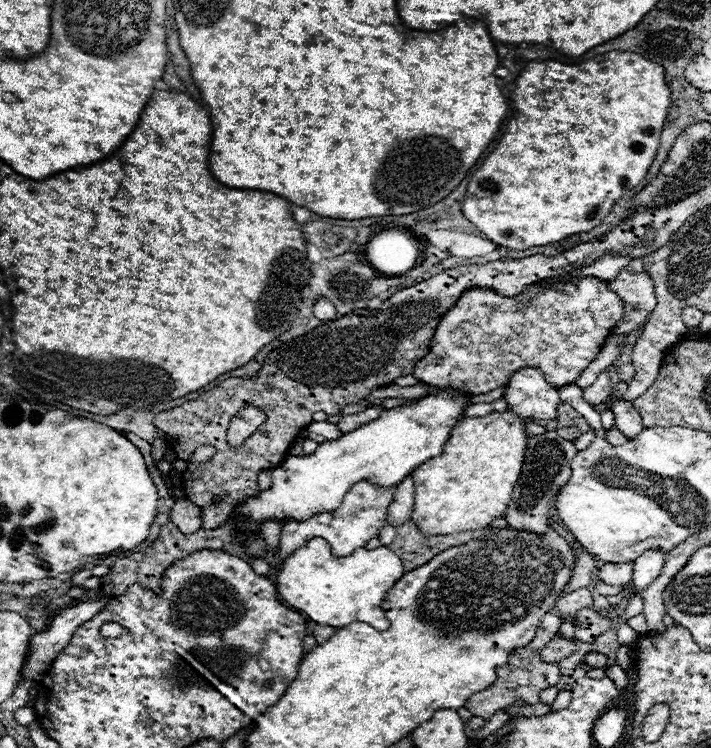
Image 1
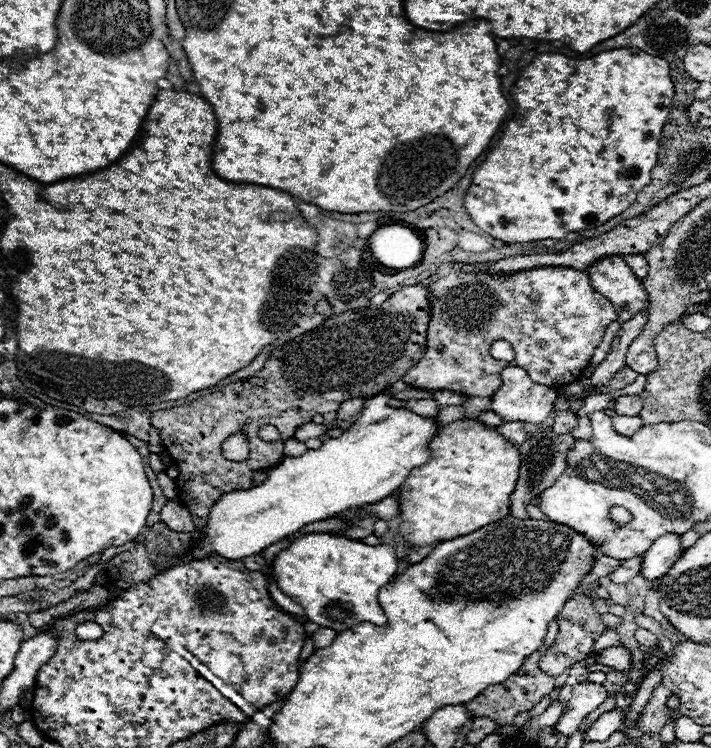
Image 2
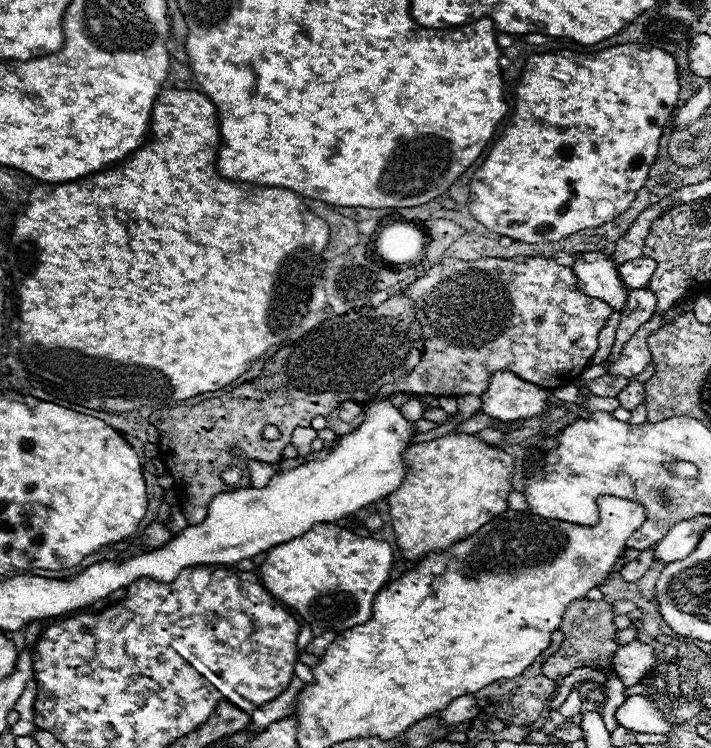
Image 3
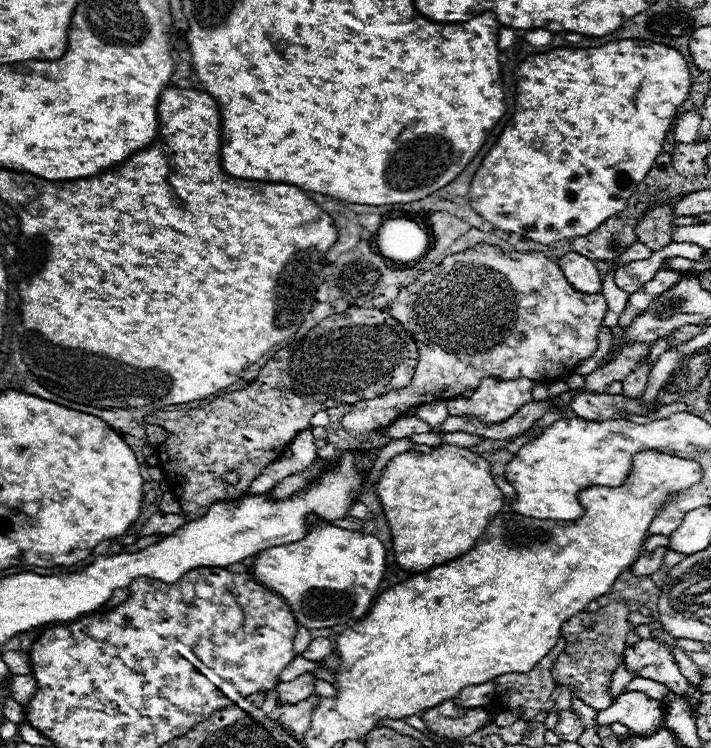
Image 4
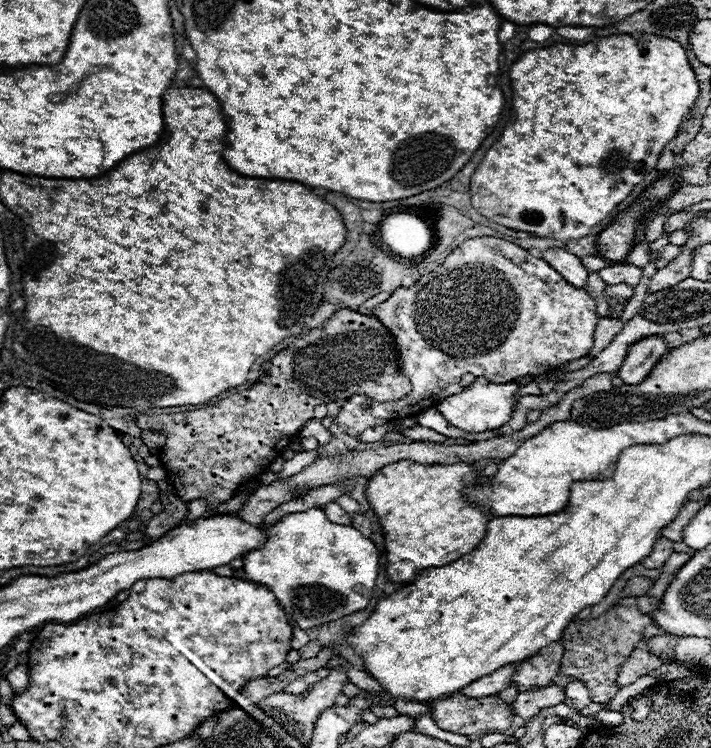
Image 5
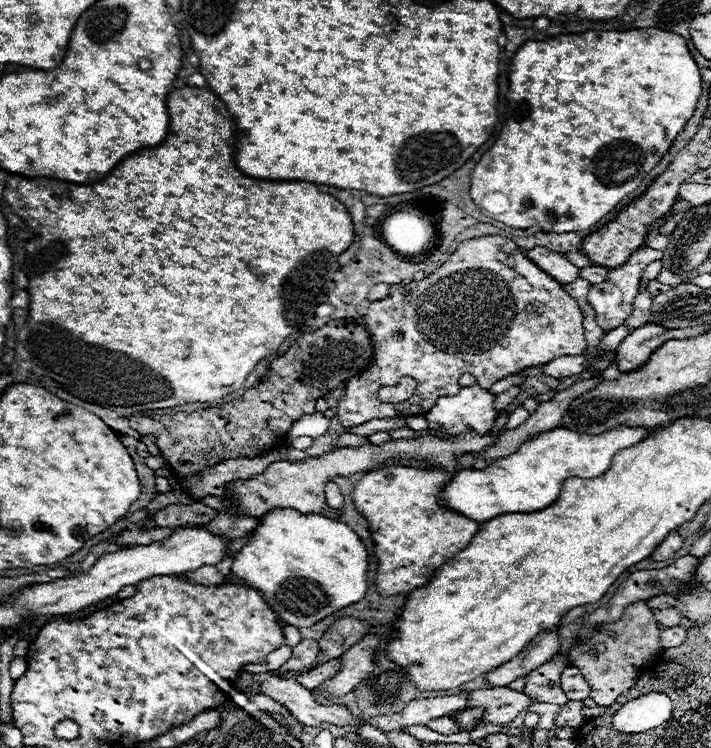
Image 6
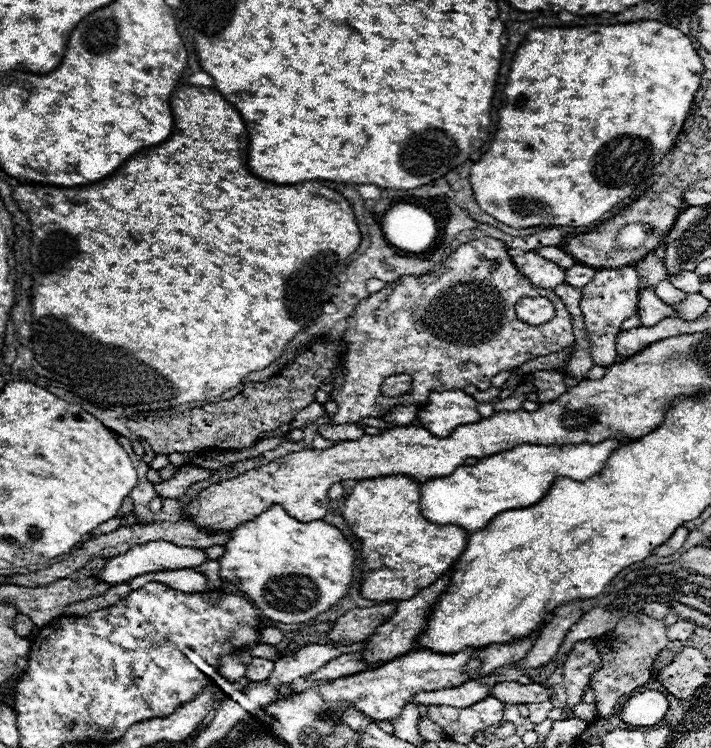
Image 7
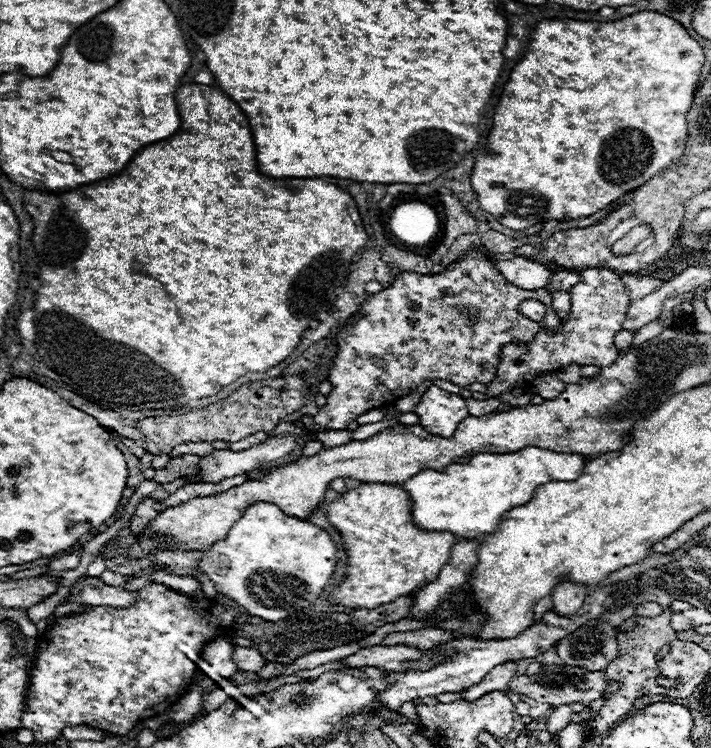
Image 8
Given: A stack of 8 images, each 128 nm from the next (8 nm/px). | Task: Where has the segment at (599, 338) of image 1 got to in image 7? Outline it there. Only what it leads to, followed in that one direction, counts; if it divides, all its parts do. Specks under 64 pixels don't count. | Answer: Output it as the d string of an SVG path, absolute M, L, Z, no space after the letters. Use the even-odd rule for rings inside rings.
M486 236L462 244L432 274L402 276L400 280L388 284L384 290L364 298L356 306L352 316L348 316L348 330L342 334L342 340L348 342L348 352L342 360L340 374L336 376L334 392L330 394L330 400L338 404L338 412L332 416L332 422L354 424L362 418L382 418L394 406L424 406L430 392L434 390L462 390L466 384L474 384L478 390L486 390L492 386L492 378L496 374L514 370L536 356L554 354L574 346L574 330L572 316L566 304L554 294L554 290L536 288L526 276L516 270L506 244L502 240ZM526 296L548 298L554 304L556 316L540 326L530 326L518 320L514 306L520 298ZM394 374L410 374L412 390L398 398L384 398L380 394L382 382Z

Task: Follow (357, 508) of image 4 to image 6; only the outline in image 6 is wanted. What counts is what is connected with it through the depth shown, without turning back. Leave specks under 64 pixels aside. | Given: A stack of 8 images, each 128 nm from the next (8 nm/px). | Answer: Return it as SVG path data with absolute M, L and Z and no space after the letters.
M334 482L326 484L326 502L330 508L344 508L344 498L340 488Z

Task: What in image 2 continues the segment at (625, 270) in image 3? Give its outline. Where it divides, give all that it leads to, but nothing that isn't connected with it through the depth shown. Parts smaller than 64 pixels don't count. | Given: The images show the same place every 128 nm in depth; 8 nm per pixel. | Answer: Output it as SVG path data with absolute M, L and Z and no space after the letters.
M626 256L624 262L632 268L632 272L636 274L636 278L642 280L642 278L646 276L646 272L648 272L648 262L646 262L644 256Z

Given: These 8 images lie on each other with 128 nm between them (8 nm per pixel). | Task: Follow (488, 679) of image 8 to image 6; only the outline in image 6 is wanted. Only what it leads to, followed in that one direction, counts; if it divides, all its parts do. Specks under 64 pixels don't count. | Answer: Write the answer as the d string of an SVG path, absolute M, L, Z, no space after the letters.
M462 692L458 696L440 696L440 698L424 698L424 700L414 700L408 706L404 706L400 712L394 712L390 716L374 716L362 720L362 724L370 724L382 732L392 732L392 730L404 730L408 726L418 726L418 724L428 724L434 718L440 718L442 714L462 710L466 706L466 696L468 692Z

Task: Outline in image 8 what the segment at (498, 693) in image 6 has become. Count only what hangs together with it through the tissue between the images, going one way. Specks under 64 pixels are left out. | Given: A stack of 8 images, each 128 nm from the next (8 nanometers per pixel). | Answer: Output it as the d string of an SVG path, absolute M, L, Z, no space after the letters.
M564 664L564 666L544 666L536 676L516 676L514 680L510 680L508 692L528 696L552 706L560 706L560 704L574 704L574 702L590 704L592 700L598 700L602 696L604 688L606 682L602 672L584 672L580 668Z

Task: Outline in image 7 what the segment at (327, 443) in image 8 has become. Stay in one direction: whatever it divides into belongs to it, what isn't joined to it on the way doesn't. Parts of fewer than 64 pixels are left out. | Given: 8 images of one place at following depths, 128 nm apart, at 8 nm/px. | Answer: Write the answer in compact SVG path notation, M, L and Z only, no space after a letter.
M326 424L320 428L320 436L332 440L332 442L342 442L342 440L356 440L364 434L364 426L360 424Z

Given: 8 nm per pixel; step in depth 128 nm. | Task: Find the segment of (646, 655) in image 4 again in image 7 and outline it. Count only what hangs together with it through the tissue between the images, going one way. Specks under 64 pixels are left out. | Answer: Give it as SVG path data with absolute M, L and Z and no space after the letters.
M678 620L676 624L672 624L670 628L668 628L668 632L666 632L666 636L672 640L672 642L682 642L682 640L686 640L686 638L690 638L690 634L694 632L694 624L692 622L688 622L688 620Z

